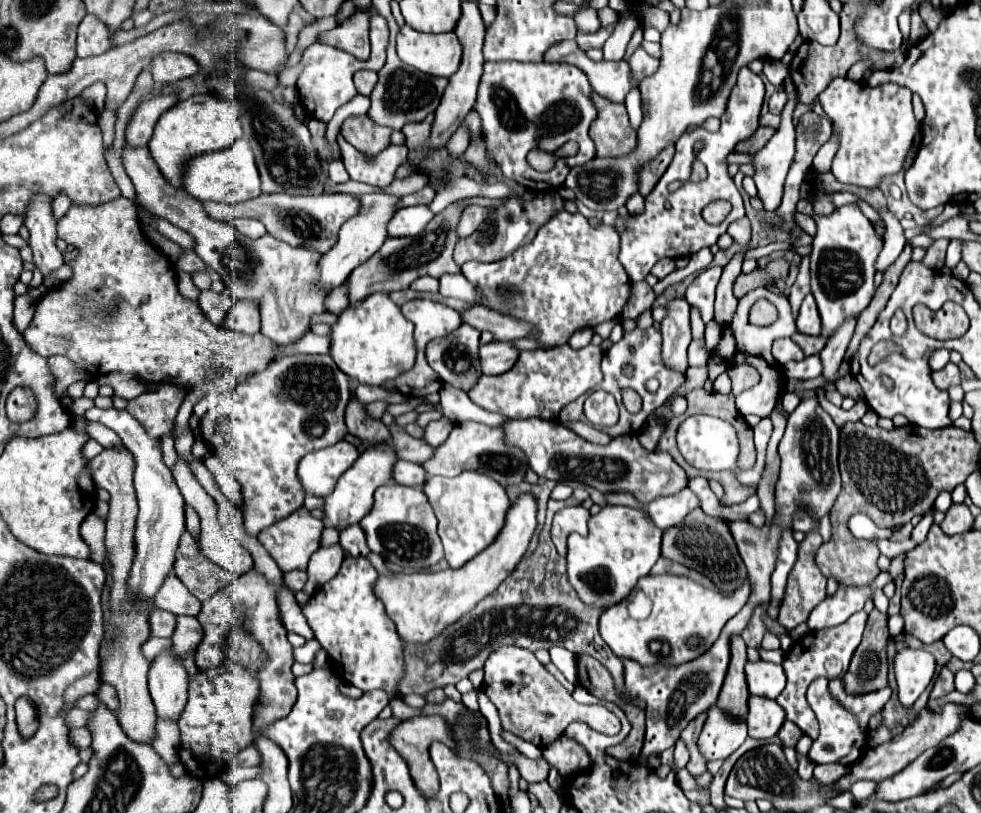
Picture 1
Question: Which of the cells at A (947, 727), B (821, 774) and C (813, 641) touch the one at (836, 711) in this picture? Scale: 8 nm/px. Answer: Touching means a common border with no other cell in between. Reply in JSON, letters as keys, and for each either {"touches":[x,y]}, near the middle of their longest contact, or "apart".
{"A":{"touches":[860,756]},"B":{"touches":[834,762]},"C":{"touches":[809,705]}}

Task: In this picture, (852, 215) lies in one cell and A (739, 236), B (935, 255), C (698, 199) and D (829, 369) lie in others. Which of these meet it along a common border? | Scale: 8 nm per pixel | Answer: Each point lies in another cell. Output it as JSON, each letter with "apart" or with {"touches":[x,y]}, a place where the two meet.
{"A":"apart","B":"apart","C":"apart","D":{"touches":[841,323]}}

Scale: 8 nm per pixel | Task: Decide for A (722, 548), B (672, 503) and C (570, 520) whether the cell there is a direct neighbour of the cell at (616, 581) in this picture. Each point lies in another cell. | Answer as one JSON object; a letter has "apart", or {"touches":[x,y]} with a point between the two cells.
{"A":{"touches":[661,543]},"B":{"touches":[652,521]},"C":{"touches":[578,533]}}

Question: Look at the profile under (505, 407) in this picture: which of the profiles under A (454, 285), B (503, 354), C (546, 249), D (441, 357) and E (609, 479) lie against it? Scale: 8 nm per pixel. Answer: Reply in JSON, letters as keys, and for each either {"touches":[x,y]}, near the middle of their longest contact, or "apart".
{"A":"apart","B":{"touches":[505,371]},"C":{"touches":[555,346]},"D":{"touches":[475,383]},"E":{"touches":[536,417]}}

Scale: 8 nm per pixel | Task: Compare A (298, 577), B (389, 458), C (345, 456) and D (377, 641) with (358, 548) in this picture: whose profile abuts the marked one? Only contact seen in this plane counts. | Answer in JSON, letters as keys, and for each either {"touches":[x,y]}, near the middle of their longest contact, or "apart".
{"A":"apart","B":{"touches":[348,526]},"C":"apart","D":{"touches":[355,556]}}

